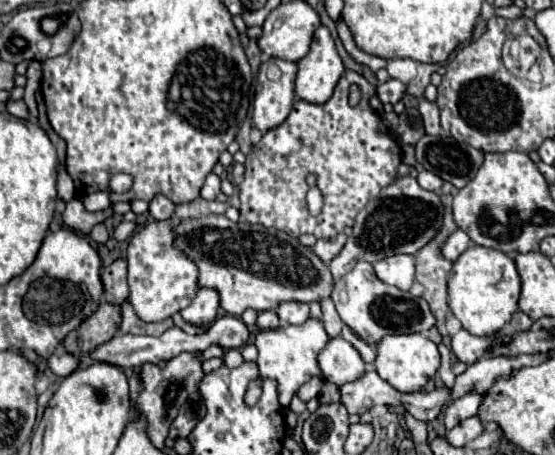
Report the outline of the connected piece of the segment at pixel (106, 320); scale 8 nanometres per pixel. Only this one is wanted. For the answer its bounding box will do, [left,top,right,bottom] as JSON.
[64,301,120,355]

